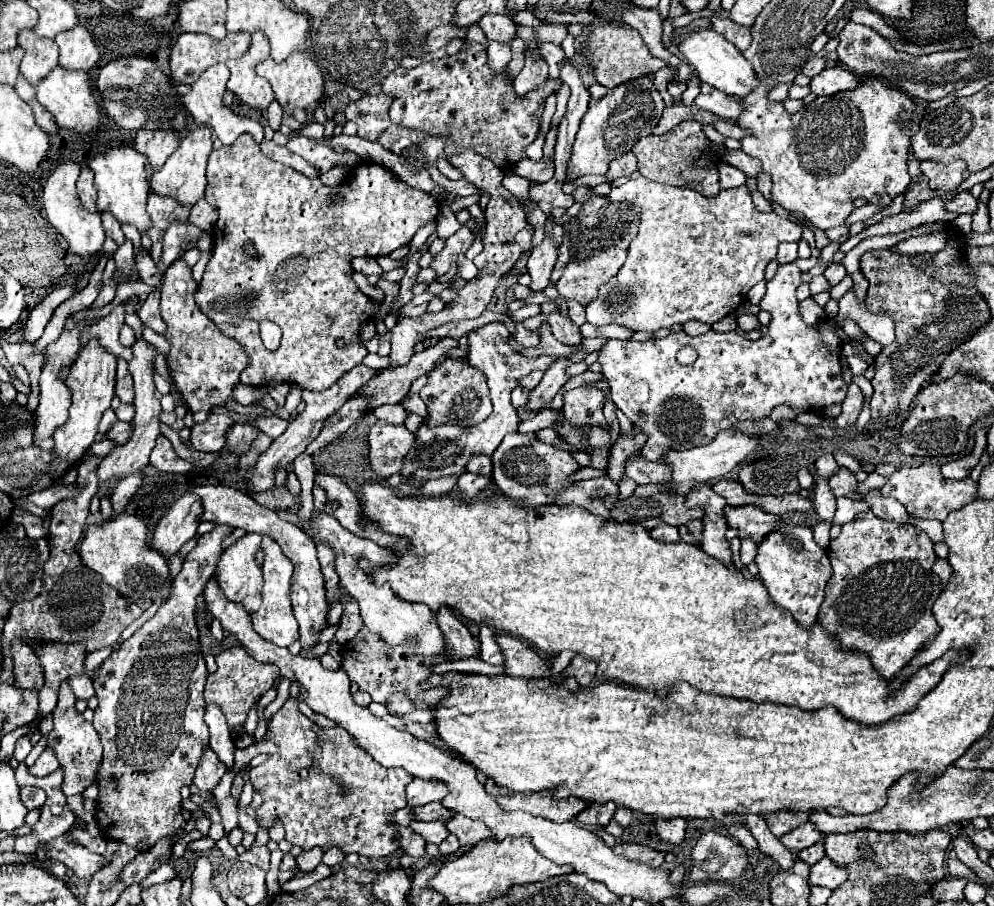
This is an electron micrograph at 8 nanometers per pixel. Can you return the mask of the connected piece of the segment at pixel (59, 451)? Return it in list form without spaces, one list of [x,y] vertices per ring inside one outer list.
[[[97,338],[87,342],[87,346],[81,350],[79,358],[71,366],[67,382],[73,392],[73,404],[69,408],[69,420],[53,434],[55,440],[53,452],[57,456],[51,464],[53,476],[61,476],[61,472],[65,472],[73,462],[77,462],[83,456],[83,452],[95,442],[101,414],[107,408],[111,408],[111,400],[115,396],[115,370],[117,370],[117,356],[111,354],[107,348],[103,348]]]

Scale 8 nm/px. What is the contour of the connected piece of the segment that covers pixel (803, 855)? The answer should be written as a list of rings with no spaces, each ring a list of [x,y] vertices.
[[[817,842],[817,844],[813,844],[813,846],[809,846],[809,848],[803,848],[801,852],[797,852],[797,860],[805,862],[805,864],[809,864],[809,866],[815,864],[815,862],[819,862],[823,856],[825,856],[823,842]]]

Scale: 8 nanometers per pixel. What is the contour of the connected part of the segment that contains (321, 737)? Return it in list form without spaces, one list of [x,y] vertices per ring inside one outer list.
[[[301,696],[289,698],[269,722],[271,738],[279,742],[279,754],[275,754],[273,766],[257,766],[251,770],[251,782],[263,796],[263,804],[257,810],[257,822],[269,828],[275,818],[281,818],[287,840],[303,850],[313,846],[321,846],[323,850],[339,846],[345,854],[357,852],[369,858],[393,854],[399,848],[399,838],[393,828],[387,828],[389,814],[407,806],[405,786],[413,780],[413,776],[407,770],[385,770],[365,750],[353,744],[351,739],[354,738],[345,729],[317,726],[301,714],[299,702]]]

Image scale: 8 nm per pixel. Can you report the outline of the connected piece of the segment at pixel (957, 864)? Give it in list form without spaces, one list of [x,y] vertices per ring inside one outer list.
[[[953,858],[953,860],[947,860],[947,872],[953,876],[953,878],[965,878],[965,880],[977,880],[975,872],[965,866],[959,858]]]

